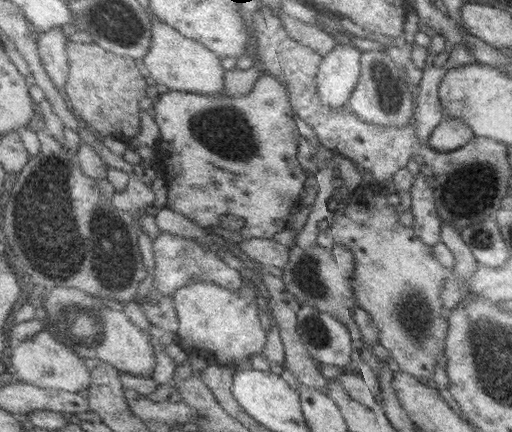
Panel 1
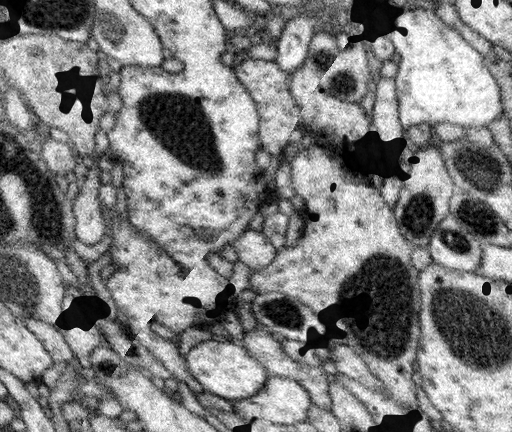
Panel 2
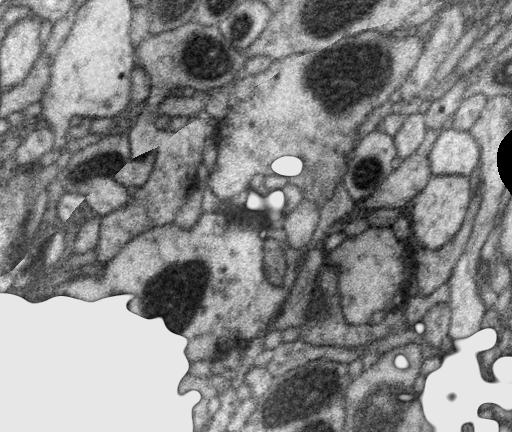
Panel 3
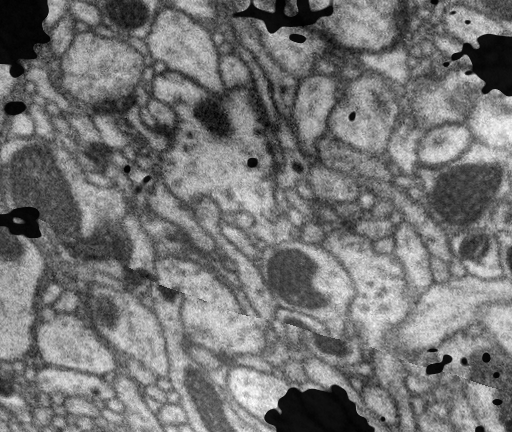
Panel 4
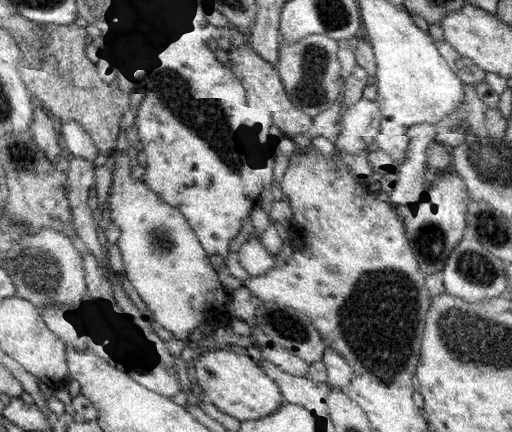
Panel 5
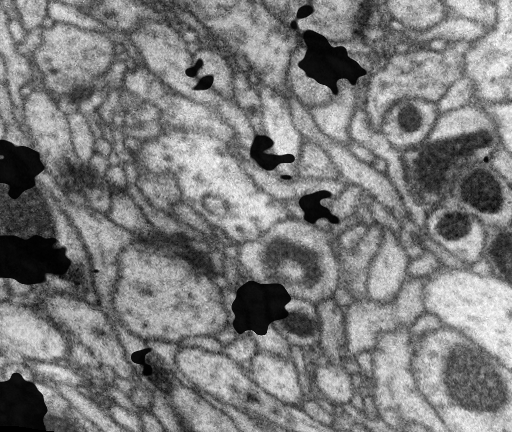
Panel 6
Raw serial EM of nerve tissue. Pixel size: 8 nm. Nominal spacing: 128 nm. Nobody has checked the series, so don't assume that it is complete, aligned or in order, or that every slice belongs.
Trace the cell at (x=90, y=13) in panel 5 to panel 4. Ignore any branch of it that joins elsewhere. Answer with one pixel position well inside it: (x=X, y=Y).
(x=176, y=40)

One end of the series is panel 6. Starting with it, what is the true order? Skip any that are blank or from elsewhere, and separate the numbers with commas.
6, 4, 1, 3, 2, 5

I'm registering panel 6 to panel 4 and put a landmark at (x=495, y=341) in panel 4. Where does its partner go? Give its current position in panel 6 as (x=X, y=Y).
(x=467, y=323)

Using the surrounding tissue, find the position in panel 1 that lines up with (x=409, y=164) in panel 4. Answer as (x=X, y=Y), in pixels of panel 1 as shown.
(x=420, y=149)

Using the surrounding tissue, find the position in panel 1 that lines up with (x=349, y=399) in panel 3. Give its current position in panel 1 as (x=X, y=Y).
(x=94, y=290)

